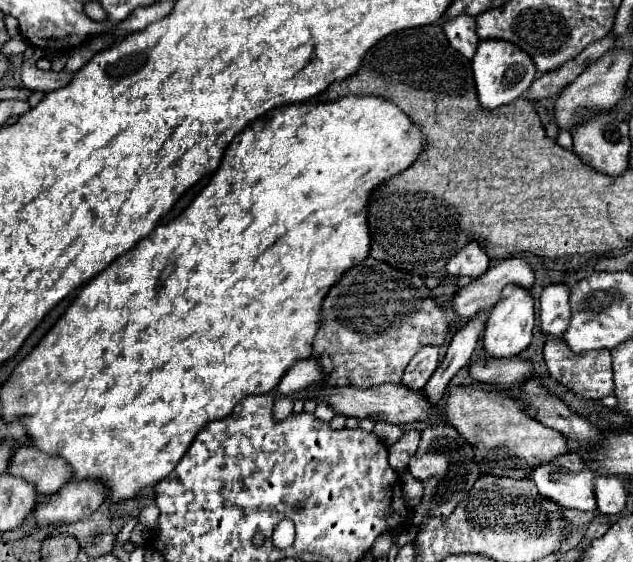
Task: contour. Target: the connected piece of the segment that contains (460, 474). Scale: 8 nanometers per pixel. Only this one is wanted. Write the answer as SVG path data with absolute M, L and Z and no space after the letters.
M429 425L423 429L421 443L417 453L409 461L409 471L417 479L425 479L425 493L423 501L413 509L411 523L419 525L423 515L435 515L435 517L449 517L457 503L473 489L475 481L479 479L479 463L475 461L475 447L471 447L469 441L465 441L459 431L455 431L451 425Z

